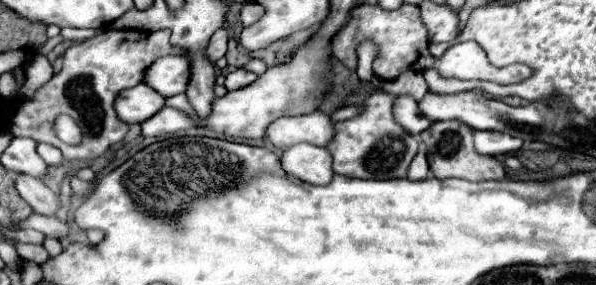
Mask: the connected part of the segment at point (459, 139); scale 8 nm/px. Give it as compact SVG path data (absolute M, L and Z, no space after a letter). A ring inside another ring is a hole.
M445 120L445 122L431 124L431 128L427 128L419 134L423 144L427 146L427 160L429 160L429 168L435 174L435 178L441 178L441 180L443 178L463 178L463 180L471 180L471 182L505 178L505 168L499 160L495 160L493 156L483 156L475 150L471 132L473 130L467 128L467 124L463 124L463 122Z

